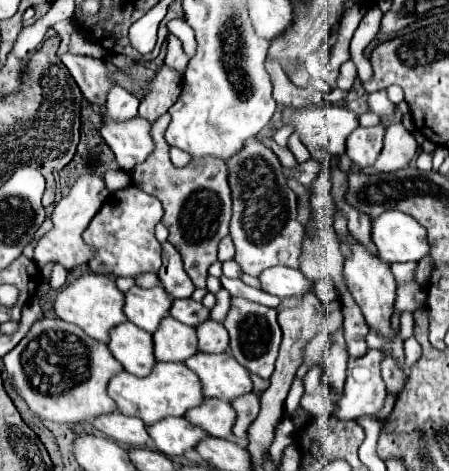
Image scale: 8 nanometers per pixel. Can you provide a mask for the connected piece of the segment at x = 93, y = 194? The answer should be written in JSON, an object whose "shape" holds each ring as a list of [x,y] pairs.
{"shape":[[[84,173],[84,175],[76,177],[74,185],[70,187],[70,193],[54,205],[54,211],[50,215],[53,228],[44,237],[40,237],[36,243],[34,262],[39,268],[48,262],[56,262],[64,265],[70,271],[72,267],[86,265],[94,257],[94,249],[82,241],[80,233],[102,207],[102,203],[104,203],[102,189],[104,189],[104,179],[100,175]]]}

